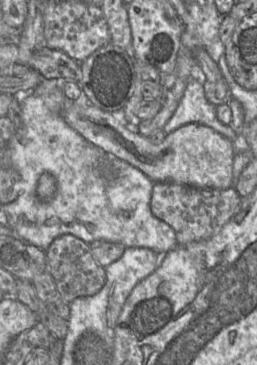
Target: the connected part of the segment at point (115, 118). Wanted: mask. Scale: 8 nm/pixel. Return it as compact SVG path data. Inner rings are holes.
M83 98L73 102L65 100L61 116L71 128L76 130L87 141L104 150L111 158L125 161L139 169L153 182L173 182L197 188L232 187L234 146L231 140L206 125L189 123L166 134L161 143L153 144L147 137L140 135L130 127L122 119L121 112L110 113L103 111Z

